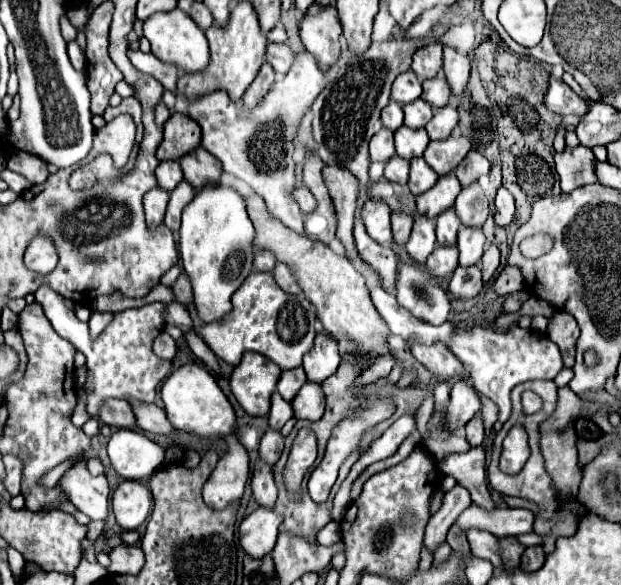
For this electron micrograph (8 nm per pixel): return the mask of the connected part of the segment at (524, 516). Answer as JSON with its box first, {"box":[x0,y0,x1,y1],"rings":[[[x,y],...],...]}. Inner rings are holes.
{"box":[455,505,533,537],"rings":[[[477,505],[465,509],[455,521],[463,531],[477,527],[485,529],[497,537],[517,537],[521,533],[533,531],[533,515],[529,509],[495,509],[485,511]]]}

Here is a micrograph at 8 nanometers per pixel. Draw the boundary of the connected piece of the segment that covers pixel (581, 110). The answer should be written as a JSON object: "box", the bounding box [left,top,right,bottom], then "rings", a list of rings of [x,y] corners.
{"box":[545,79,587,117],"rings":[[[549,79],[549,91],[545,95],[547,109],[555,111],[557,115],[579,115],[583,117],[587,113],[587,103],[579,99],[571,87],[567,87],[559,79]]]}

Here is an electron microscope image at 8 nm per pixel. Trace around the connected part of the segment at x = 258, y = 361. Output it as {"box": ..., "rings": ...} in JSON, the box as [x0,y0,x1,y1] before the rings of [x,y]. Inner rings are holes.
{"box":[229,351,279,415],"rings":[[[247,351],[241,363],[233,367],[229,385],[235,399],[249,415],[269,413],[271,393],[275,391],[279,373],[279,365],[253,351]]]}

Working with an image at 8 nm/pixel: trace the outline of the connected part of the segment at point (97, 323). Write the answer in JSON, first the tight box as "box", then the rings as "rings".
{"box":[89,309,113,337],"rings":[[[93,309],[91,313],[91,319],[89,319],[89,327],[91,327],[91,335],[97,337],[109,323],[111,323],[111,317],[113,313],[103,313],[103,311],[97,311]]]}

